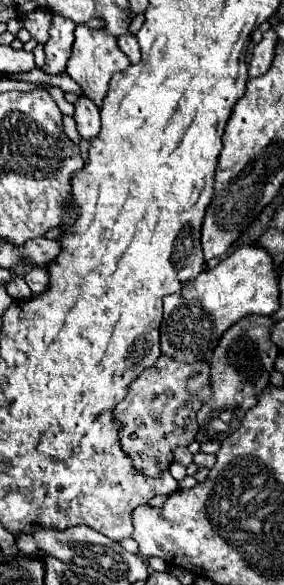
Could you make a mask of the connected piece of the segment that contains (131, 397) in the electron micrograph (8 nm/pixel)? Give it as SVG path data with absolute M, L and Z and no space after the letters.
M158 358L152 370L144 370L136 382L128 388L128 396L116 408L120 420L120 442L126 454L134 460L134 466L144 474L156 478L160 470L172 462L172 448L188 446L196 436L196 410L200 410L204 398L208 398L208 364L194 362L182 364L172 358Z

